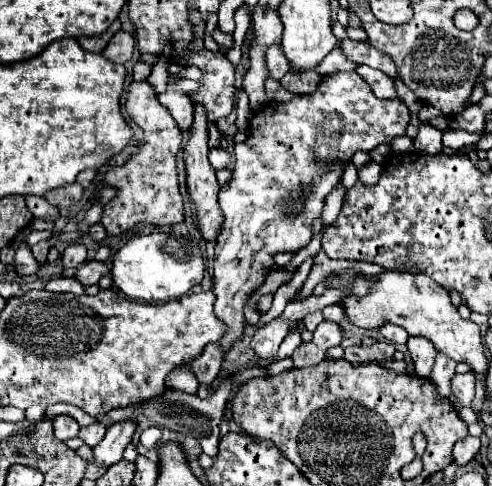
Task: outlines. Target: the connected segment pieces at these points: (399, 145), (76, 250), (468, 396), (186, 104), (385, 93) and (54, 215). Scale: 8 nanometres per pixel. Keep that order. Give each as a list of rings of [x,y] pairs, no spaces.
[[[407,134],[403,136],[395,136],[391,142],[391,150],[395,154],[409,154],[413,150],[413,138],[409,138]]]
[[[69,244],[61,254],[63,268],[79,268],[87,260],[87,248],[83,244]]]
[[[455,374],[451,382],[451,392],[461,406],[471,406],[475,396],[475,374]]]
[[[165,90],[159,94],[159,102],[171,112],[175,122],[183,132],[187,132],[193,124],[193,104],[189,94],[179,90]]]
[[[359,66],[357,74],[371,86],[373,94],[379,98],[397,98],[397,90],[393,86],[393,80],[389,76],[385,76],[379,70],[373,70],[369,66]]]
[[[27,196],[25,202],[27,202],[27,208],[33,212],[35,218],[55,222],[55,220],[59,220],[59,216],[61,216],[61,214],[59,214],[59,208],[47,204],[47,200],[41,198],[41,196]]]

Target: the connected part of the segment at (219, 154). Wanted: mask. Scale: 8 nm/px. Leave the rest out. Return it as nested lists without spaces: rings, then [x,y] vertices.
[[[213,148],[209,152],[209,162],[211,162],[211,166],[215,170],[223,170],[223,168],[227,168],[231,164],[231,154],[227,150],[223,150],[223,148]]]

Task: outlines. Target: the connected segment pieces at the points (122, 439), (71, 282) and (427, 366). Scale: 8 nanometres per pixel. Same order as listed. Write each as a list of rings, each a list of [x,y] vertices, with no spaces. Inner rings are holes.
[[[131,420],[111,424],[105,432],[105,438],[99,442],[99,446],[93,448],[91,462],[99,464],[99,466],[111,466],[111,464],[119,462],[123,458],[125,446],[131,442],[131,438],[135,434],[135,428],[137,426]]]
[[[53,278],[45,284],[45,290],[49,290],[49,292],[75,292],[75,294],[85,292],[85,288],[75,278]]]
[[[411,336],[407,342],[411,360],[415,362],[415,374],[419,378],[429,378],[433,362],[435,362],[435,346],[431,346],[431,340],[421,338],[421,336]]]

